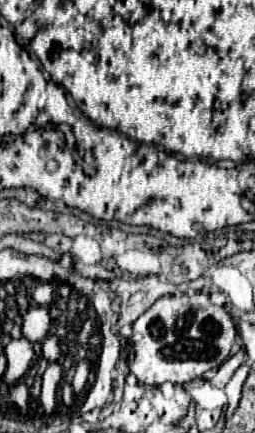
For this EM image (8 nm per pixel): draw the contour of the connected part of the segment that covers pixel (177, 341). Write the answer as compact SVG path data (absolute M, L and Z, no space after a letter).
M206 293L166 295L134 321L130 335L134 359L128 367L142 385L162 385L166 381L188 383L204 377L206 371L218 369L228 359L234 337L234 319L224 307L214 305Z

